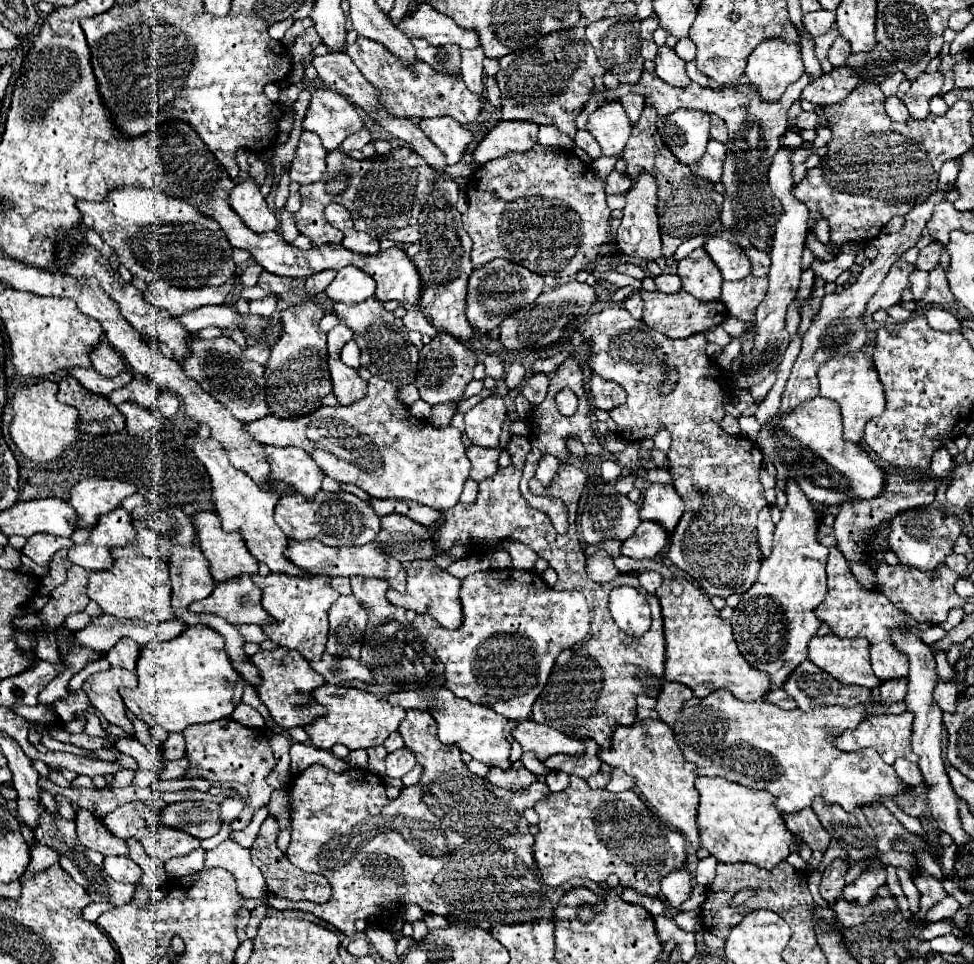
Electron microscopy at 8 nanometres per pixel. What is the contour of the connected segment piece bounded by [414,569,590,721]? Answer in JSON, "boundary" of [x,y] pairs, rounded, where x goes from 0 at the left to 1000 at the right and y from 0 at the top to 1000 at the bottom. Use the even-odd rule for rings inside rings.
{"boundary":[[[501,590],[474,601],[472,621],[476,621],[476,644],[466,655],[452,650],[452,646],[446,646],[441,638],[427,638],[425,642],[425,650],[448,673],[448,679],[456,688],[458,713],[468,723],[499,731],[522,746],[542,746],[546,729],[556,719],[573,677],[600,665],[606,655],[606,634],[600,617],[589,611],[571,613],[563,609],[548,592]]]}

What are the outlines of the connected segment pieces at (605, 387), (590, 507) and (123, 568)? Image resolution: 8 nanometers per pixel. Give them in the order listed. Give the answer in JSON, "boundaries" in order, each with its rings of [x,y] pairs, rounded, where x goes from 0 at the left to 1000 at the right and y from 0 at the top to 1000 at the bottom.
{"boundaries":[[[[612,388],[604,393],[604,401],[606,401],[608,408],[610,420],[616,422],[616,424],[626,426],[626,422],[634,422],[634,418],[643,416],[643,408],[634,397],[622,395],[622,393],[618,393]]],[[[606,493],[602,497],[602,505],[598,509],[598,516],[593,520],[593,549],[602,563],[612,565],[618,559],[634,559],[643,561],[651,555],[657,540],[657,524],[649,522],[643,513],[634,511],[630,501],[620,499],[616,493]]],[[[125,578],[111,592],[92,594],[90,619],[99,623],[109,638],[148,642],[152,646],[181,642],[175,630],[175,594],[172,584],[160,578]]]]}

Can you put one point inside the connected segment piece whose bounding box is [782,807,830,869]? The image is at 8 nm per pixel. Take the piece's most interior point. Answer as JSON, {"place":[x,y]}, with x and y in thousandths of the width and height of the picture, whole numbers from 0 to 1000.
{"place":[825,855]}

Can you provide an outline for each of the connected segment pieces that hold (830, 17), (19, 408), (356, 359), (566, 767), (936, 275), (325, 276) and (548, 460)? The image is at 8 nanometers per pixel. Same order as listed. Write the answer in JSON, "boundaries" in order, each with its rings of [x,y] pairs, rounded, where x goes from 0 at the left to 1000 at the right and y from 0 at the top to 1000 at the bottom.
{"boundaries":[[[[836,11],[836,13],[830,13],[823,18],[823,24],[828,28],[828,32],[834,36],[834,38],[842,38],[846,34],[852,32],[852,28],[858,24],[858,16],[854,11]]],[[[41,393],[35,399],[21,401],[12,414],[14,435],[10,439],[10,453],[27,474],[39,480],[60,476],[64,468],[72,466],[78,460],[78,453],[82,449],[78,443],[80,426],[76,426],[72,420],[62,418],[57,414],[57,408],[60,397],[55,393]]],[[[359,354],[359,356],[353,358],[353,362],[351,362],[351,374],[355,379],[363,381],[363,383],[370,381],[370,362],[368,362],[368,358],[363,354]]],[[[598,765],[598,771],[602,775],[602,779],[598,783],[569,783],[559,789],[561,798],[579,800],[583,804],[593,804],[598,808],[614,802],[616,794],[618,794],[618,789],[614,787],[616,775],[608,767],[600,767],[600,765]]],[[[961,275],[955,281],[955,289],[953,289],[953,300],[949,304],[949,308],[943,312],[943,318],[951,318],[951,316],[973,316],[979,314],[979,306],[975,304],[973,291],[971,291],[971,283],[967,279],[967,275]]],[[[331,281],[331,283],[324,283],[324,285],[316,287],[314,294],[312,294],[314,306],[316,306],[316,308],[324,308],[326,304],[331,304],[331,302],[341,294],[343,285],[345,285],[343,281]]],[[[559,472],[559,474],[552,478],[550,497],[554,497],[559,503],[563,503],[563,499],[571,493],[573,484],[575,484],[575,478],[573,478],[569,472]]]]}

